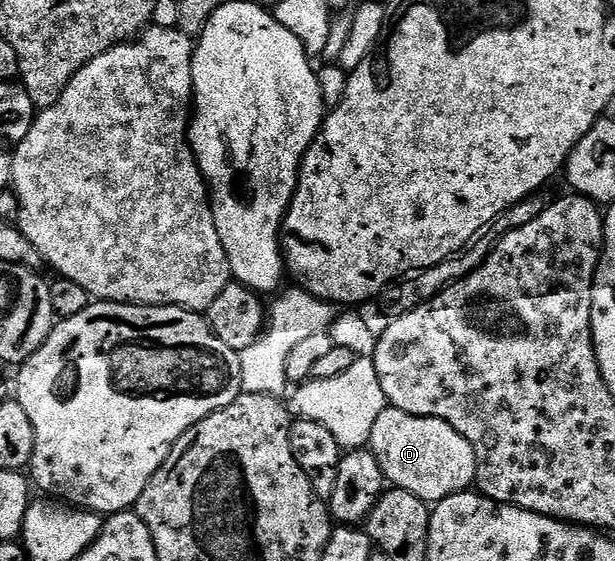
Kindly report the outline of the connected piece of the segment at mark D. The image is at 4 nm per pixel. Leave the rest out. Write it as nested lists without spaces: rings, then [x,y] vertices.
[[[388,405],[372,429],[368,447],[376,461],[380,461],[387,484],[420,497],[427,505],[473,488],[478,478],[476,453],[472,445],[468,445],[468,441],[460,437],[452,425],[432,417],[404,413]]]

